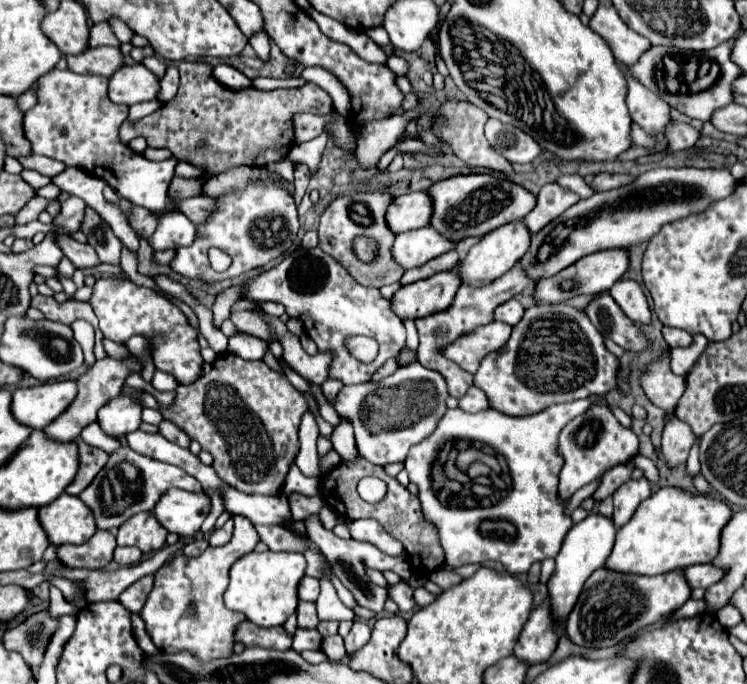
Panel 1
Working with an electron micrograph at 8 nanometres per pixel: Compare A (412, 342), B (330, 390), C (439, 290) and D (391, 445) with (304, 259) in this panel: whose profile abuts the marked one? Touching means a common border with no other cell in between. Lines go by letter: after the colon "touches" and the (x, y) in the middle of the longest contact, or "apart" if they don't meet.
A: touches (405, 331)
B: touches (337, 380)
C: touches (394, 311)
D: touches (357, 383)

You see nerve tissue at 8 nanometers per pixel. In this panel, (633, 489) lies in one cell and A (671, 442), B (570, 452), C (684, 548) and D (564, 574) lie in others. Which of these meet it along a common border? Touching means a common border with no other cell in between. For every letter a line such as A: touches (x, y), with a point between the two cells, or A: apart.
A: apart
B: apart
C: touches (636, 509)
D: touches (614, 523)

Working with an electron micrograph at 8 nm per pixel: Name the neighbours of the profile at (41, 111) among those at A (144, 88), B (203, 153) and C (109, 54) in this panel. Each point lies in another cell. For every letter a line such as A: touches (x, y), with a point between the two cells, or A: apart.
A: touches (111, 99)
B: touches (119, 133)
C: touches (87, 74)

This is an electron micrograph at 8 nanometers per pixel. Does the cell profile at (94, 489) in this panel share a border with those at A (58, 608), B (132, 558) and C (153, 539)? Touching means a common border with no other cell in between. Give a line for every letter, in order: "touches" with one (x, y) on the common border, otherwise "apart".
A: apart
B: apart
C: touches (133, 515)

